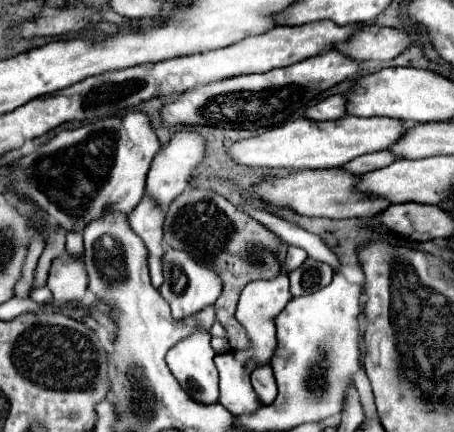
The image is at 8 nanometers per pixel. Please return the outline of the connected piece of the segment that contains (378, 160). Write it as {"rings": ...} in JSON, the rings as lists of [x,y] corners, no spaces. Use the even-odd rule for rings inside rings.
{"rings":[[[378,151],[378,153],[368,153],[368,155],[362,155],[350,163],[344,165],[346,171],[354,173],[354,175],[364,175],[368,171],[374,171],[374,169],[382,169],[390,163],[398,161],[398,157],[394,157],[394,153],[390,151]]]}

